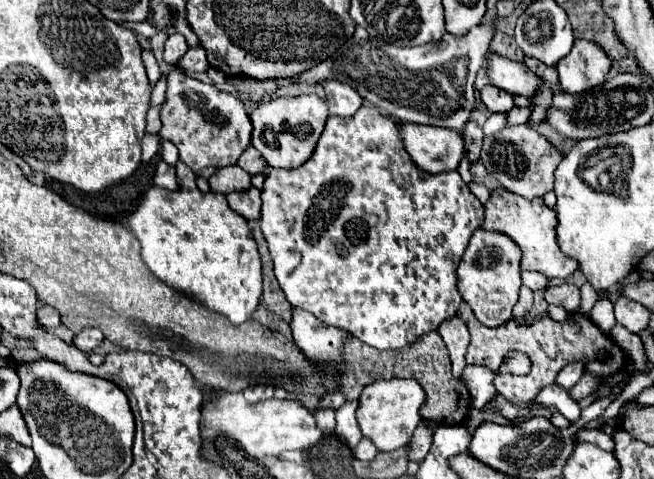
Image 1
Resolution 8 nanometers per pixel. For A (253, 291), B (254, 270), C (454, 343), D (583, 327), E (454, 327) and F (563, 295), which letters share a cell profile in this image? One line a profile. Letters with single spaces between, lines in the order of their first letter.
A B
C E
D
F

